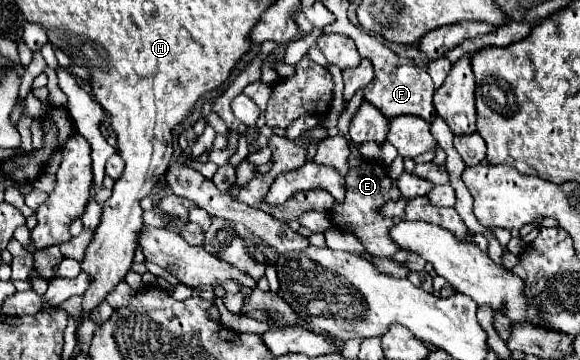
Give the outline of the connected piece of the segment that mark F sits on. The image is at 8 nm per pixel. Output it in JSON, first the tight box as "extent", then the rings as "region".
{"extent":[358,29,436,121],"region":[[[358,29],[358,45],[374,45],[374,79],[364,87],[364,99],[368,103],[378,107],[388,119],[392,119],[392,115],[418,115],[424,121],[436,117],[432,105],[434,85],[422,67],[418,67],[412,59],[398,57],[382,41],[362,29]]]}

